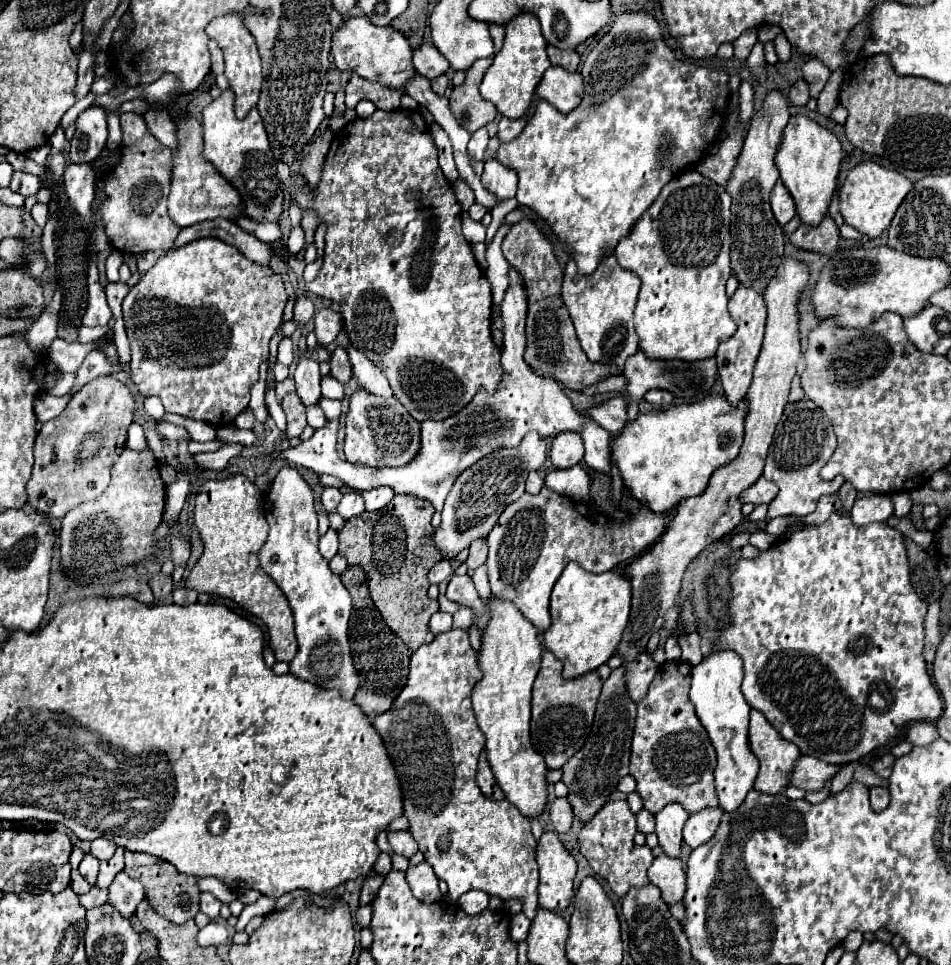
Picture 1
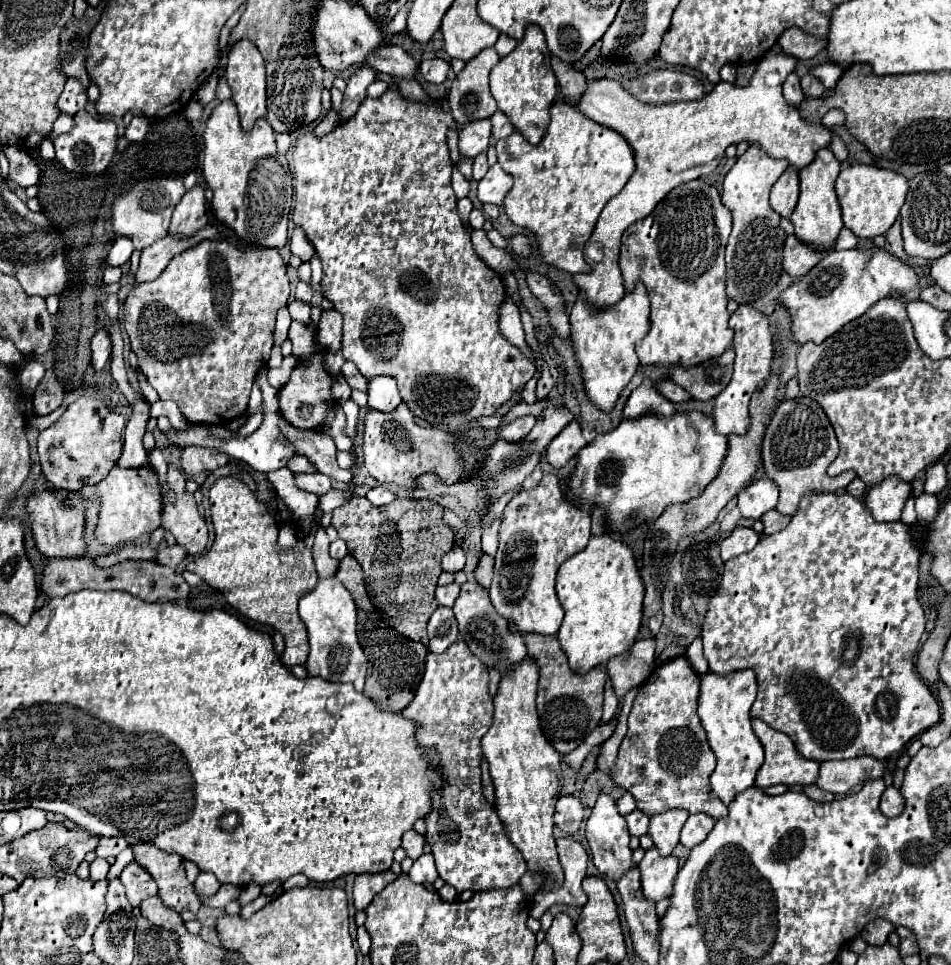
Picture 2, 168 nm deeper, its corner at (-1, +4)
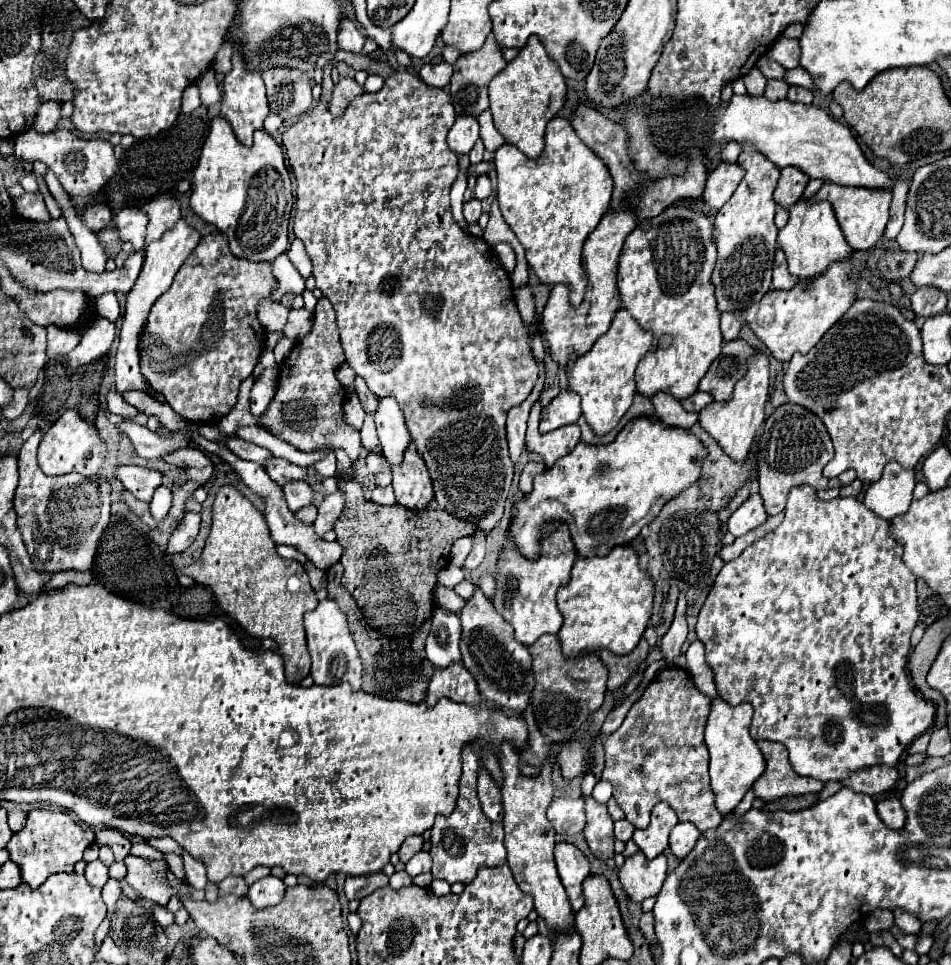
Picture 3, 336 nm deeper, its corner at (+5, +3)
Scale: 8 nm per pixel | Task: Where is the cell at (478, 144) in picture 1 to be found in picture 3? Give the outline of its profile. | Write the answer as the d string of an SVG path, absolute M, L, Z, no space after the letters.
M457 116L455 124L447 134L447 144L457 154L469 154L473 144L479 140L479 122L473 116Z

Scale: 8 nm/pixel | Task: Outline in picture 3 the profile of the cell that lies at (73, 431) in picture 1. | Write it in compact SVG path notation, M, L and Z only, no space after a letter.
M67 410L47 430L47 434L41 438L41 444L39 444L39 466L49 476L69 474L69 472L91 476L99 472L103 458L105 458L105 446L103 446L103 440L99 438L97 428L87 420L83 420L75 410Z

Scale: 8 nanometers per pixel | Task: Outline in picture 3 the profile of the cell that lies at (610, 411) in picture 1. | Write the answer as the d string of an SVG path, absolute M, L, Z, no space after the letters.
M655 394L651 398L653 406L657 408L657 416L661 418L663 424L667 426L677 426L677 428L691 428L697 422L697 412L687 412L673 396L669 394Z

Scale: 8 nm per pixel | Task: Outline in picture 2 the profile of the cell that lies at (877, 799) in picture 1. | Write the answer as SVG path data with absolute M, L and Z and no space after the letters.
M887 787L881 795L881 813L885 817L897 817L901 811L903 811L903 797L899 789Z

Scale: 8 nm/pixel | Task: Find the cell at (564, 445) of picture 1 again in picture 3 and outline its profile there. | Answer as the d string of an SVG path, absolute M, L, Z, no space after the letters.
M538 399L531 409L527 422L527 448L531 452L537 452L545 460L545 466L551 468L557 458L569 454L581 442L581 430L577 424L569 424L569 426L553 430L553 432L539 434L540 412L541 403Z

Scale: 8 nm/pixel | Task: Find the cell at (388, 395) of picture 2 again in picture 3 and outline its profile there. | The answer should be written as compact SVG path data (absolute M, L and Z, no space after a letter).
M379 398L375 424L377 424L377 432L379 432L385 458L391 464L401 464L403 452L407 450L411 438L405 426L405 416L393 398Z

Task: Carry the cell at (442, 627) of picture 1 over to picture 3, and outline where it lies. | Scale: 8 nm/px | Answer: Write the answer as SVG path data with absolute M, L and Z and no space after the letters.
M435 608L431 632L425 644L427 658L435 668L447 668L453 662L461 662L459 638L461 638L459 616L455 612Z

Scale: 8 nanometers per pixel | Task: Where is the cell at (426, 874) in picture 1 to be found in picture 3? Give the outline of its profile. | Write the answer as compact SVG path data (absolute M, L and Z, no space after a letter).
M417 852L417 854L405 864L405 870L407 870L409 876L417 876L417 874L429 872L429 870L431 870L431 856L429 856L429 852Z

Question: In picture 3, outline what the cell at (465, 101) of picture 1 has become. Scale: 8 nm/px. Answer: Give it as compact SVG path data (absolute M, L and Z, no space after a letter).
M491 34L483 48L475 50L475 52L467 52L461 54L459 60L453 64L453 78L449 84L451 90L451 104L455 106L457 114L469 114L469 116L479 116L481 112L485 112L489 108L489 98L487 98L487 84L491 82L493 76L499 74L499 70L503 70L507 66L503 54L501 54L501 46L497 44L495 36Z

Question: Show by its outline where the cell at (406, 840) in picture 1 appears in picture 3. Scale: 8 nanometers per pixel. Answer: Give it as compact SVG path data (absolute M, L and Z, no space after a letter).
M411 836L411 838L407 838L407 840L403 842L403 846L399 848L401 862L403 862L403 864L409 862L409 858L411 858L413 854L417 854L421 848L423 848L423 838L421 838L421 836Z

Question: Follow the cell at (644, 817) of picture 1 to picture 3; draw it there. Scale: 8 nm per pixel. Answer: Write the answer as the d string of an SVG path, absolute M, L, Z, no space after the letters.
M619 820L619 822L615 822L615 838L617 838L617 840L627 842L627 840L631 840L633 832L635 832L635 828L633 828L627 820Z

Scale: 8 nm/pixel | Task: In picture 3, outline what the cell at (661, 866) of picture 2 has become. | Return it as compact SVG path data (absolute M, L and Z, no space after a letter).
M635 852L625 858L625 864L619 868L619 880L625 894L633 902L643 902L649 896L657 896L667 878L667 858L659 854L653 860L647 860L643 852Z

